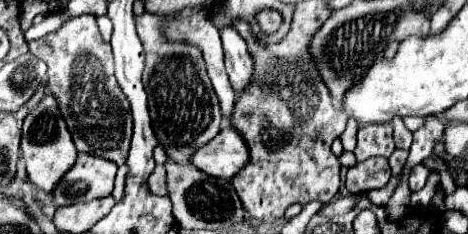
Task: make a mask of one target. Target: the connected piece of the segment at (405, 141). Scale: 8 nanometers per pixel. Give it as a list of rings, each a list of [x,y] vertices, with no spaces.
[[[393,118],[391,124],[393,124],[395,146],[397,146],[397,148],[405,148],[405,150],[409,150],[409,146],[411,146],[411,132],[405,128],[403,120],[401,120],[401,118]]]

